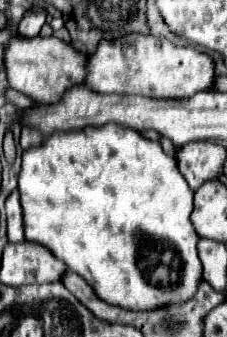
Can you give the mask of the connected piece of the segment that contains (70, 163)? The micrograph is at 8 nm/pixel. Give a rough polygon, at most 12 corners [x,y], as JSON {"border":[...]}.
{"border":[[114,123],[24,151],[24,237],[104,303],[186,303],[194,191]]}

